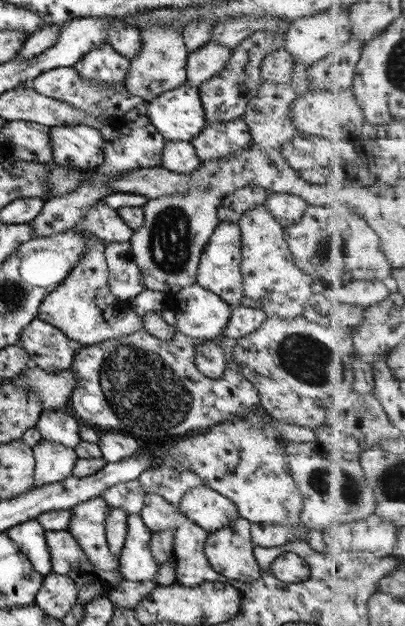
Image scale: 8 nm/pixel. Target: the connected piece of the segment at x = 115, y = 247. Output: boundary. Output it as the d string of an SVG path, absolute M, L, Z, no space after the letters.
M106 243L104 260L107 268L107 289L113 297L130 303L146 289L143 286L141 273L135 266L129 243Z

